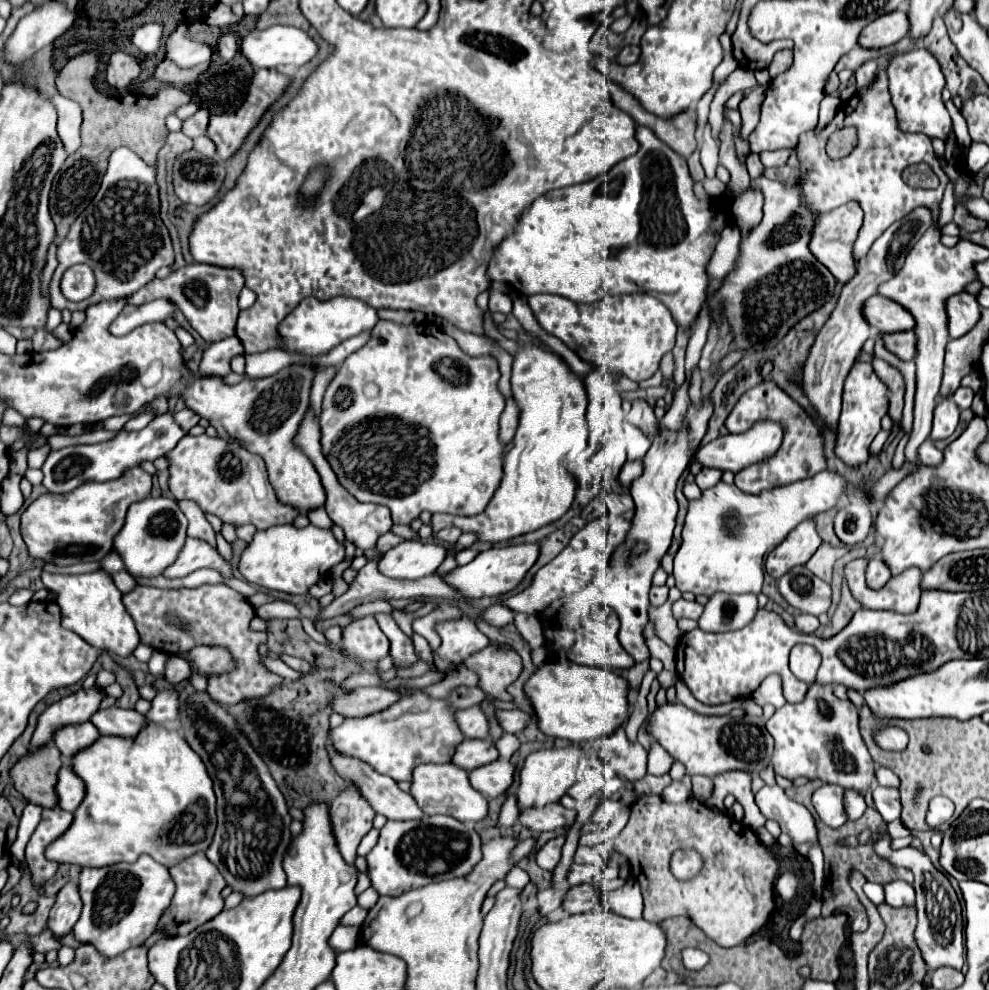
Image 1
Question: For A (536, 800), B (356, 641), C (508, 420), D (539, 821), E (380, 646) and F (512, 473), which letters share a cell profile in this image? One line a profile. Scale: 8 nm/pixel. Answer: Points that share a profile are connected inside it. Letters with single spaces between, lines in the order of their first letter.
A
B E
C
D
F

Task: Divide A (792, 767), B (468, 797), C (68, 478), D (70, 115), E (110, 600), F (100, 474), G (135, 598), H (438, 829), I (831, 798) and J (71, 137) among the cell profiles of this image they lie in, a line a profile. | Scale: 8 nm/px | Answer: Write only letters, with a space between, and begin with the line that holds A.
A
B
C F
D J
E
G
H
I

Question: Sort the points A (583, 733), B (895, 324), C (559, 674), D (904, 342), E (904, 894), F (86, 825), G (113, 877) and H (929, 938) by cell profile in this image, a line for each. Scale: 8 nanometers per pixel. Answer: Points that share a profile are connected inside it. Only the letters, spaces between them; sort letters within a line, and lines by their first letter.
A C
B
D
E
F
G
H

